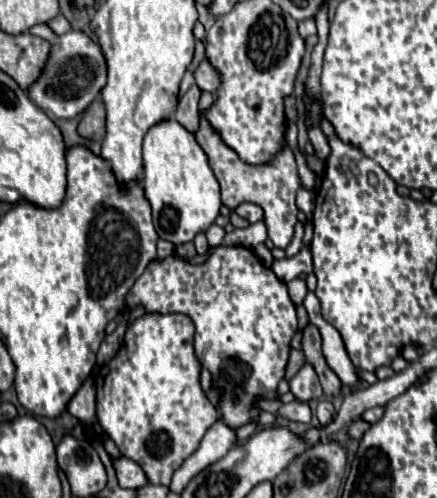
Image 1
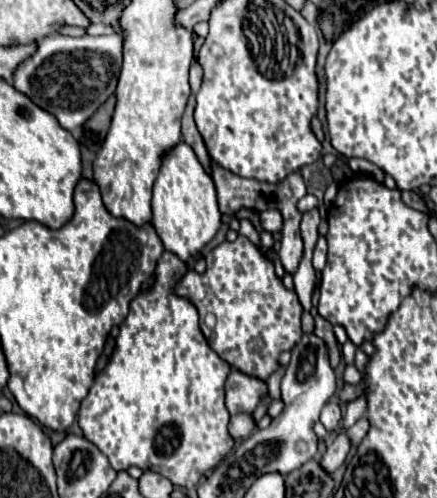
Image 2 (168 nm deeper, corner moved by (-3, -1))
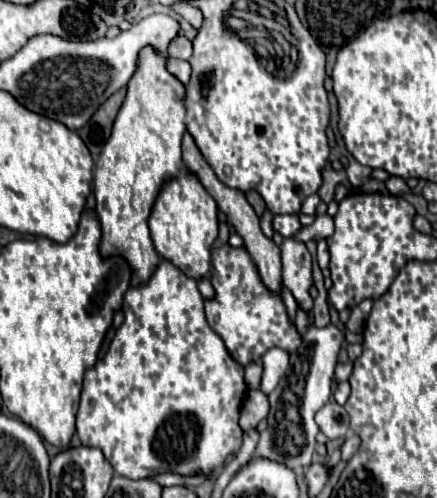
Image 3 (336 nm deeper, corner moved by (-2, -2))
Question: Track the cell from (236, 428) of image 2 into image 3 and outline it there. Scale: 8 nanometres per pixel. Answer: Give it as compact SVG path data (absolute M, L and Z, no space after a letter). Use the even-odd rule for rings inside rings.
M250 390L240 410L240 428L244 432L250 428L256 428L258 422L268 416L268 408L270 408L268 398L260 390Z

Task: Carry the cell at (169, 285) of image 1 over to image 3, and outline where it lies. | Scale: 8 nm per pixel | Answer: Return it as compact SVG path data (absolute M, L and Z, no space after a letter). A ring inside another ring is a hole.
M224 244L212 250L212 286L214 298L204 300L206 320L210 328L224 340L224 346L238 364L246 366L250 362L258 362L266 354L266 350L274 346L286 352L294 352L300 346L302 336L298 334L298 330L292 328L290 320L288 330L284 330L282 326L284 318L288 316L268 314L268 296L262 294L264 292L262 278L256 270L256 264L250 262L246 248L232 248L230 244Z

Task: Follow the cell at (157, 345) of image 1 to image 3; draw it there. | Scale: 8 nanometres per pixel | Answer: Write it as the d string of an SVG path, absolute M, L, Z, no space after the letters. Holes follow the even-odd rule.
M160 260L150 280L132 286L124 296L124 322L106 356L84 374L84 388L76 428L84 446L98 446L114 472L132 480L158 472L182 476L208 474L222 468L226 458L242 444L238 416L246 396L244 368L234 362L222 338L204 318L202 294L196 280L188 278L172 262Z

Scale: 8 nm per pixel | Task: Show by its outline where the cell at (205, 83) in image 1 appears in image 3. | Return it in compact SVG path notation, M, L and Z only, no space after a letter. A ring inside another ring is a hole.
M172 58L172 60L170 60L170 72L172 72L182 84L188 84L188 78L190 78L190 74L192 74L192 68L190 68L190 64L188 64L186 60L176 60L176 58Z

